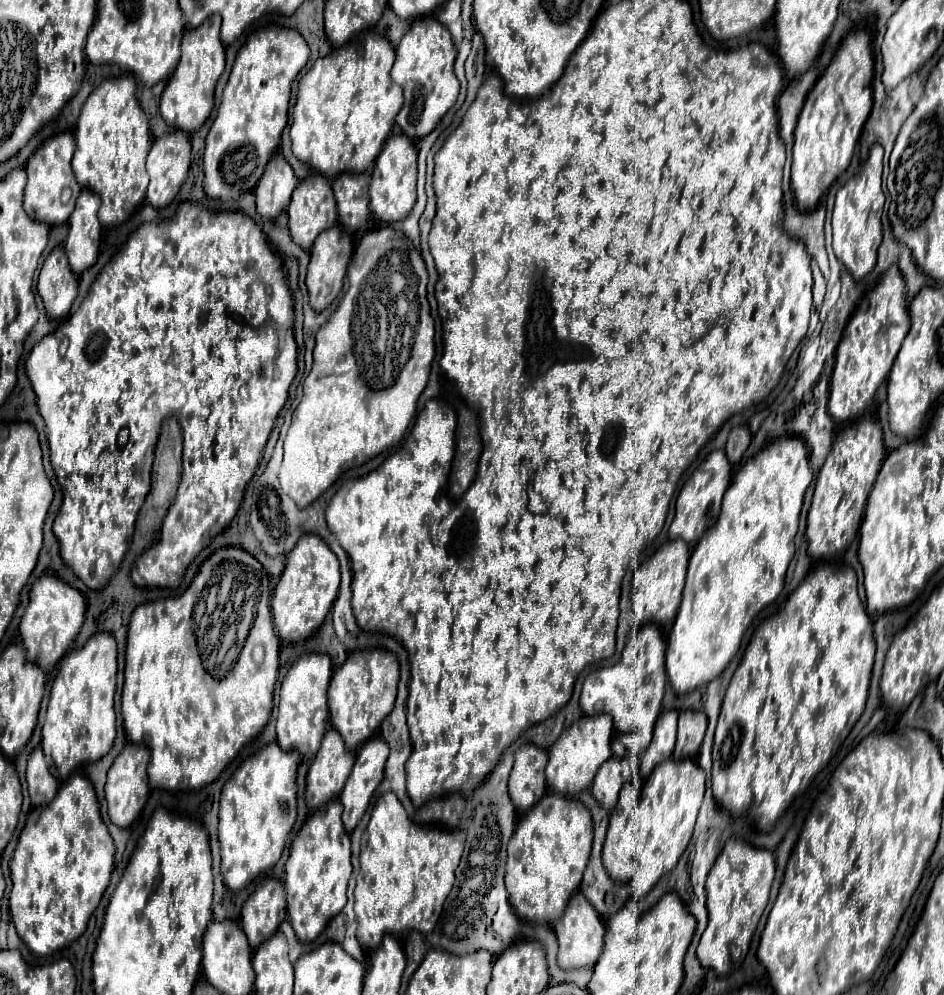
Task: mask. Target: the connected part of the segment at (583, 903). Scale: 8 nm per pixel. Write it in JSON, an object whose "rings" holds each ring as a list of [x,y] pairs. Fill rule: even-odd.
{"rings":[[[578,892],[570,898],[564,916],[554,924],[554,932],[558,936],[558,966],[562,970],[576,970],[576,968],[586,968],[586,966],[594,966],[602,946],[604,946],[604,924],[600,920],[600,916],[596,914],[594,906]]]}

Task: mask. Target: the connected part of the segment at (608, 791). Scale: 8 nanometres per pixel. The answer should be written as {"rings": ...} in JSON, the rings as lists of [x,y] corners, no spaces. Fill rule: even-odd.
{"rings":[[[610,758],[600,766],[592,784],[592,794],[602,808],[612,810],[612,806],[616,806],[622,786],[634,776],[634,766],[634,758]]]}

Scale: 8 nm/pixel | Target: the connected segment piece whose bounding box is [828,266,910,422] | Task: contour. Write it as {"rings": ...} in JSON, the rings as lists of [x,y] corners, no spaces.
{"rings":[[[892,266],[880,278],[876,288],[864,298],[860,308],[856,308],[838,344],[828,400],[828,414],[836,422],[858,418],[868,410],[868,406],[874,402],[880,384],[888,378],[908,330],[910,318],[904,296],[904,278],[900,276],[898,268]]]}

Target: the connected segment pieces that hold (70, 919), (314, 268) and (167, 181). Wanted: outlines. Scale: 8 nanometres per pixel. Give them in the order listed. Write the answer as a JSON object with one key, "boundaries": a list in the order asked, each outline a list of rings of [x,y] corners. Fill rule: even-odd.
{"boundaries":[[[[72,774],[58,790],[56,798],[46,806],[46,808],[34,808],[30,814],[28,814],[28,820],[26,820],[26,826],[20,834],[20,840],[18,840],[18,846],[16,846],[16,852],[12,856],[12,862],[10,862],[10,874],[12,874],[12,892],[10,892],[10,916],[12,916],[12,922],[18,930],[18,936],[24,940],[24,944],[40,954],[40,956],[48,956],[52,952],[56,952],[58,948],[62,946],[68,946],[70,942],[74,942],[84,930],[86,930],[86,924],[88,924],[88,918],[92,916],[92,912],[98,908],[100,900],[102,900],[102,894],[110,882],[110,876],[112,876],[112,870],[114,870],[114,842],[112,842],[112,836],[108,834],[108,828],[106,824],[102,822],[100,818],[100,810],[98,810],[98,800],[96,800],[96,792],[94,792],[94,786],[92,782],[84,776],[84,774]]],[[[334,226],[332,230],[326,230],[324,234],[320,234],[320,238],[316,238],[316,246],[312,246],[312,250],[310,250],[310,264],[308,264],[308,274],[306,274],[308,298],[310,298],[312,310],[322,312],[340,294],[352,250],[354,250],[352,236],[348,236],[340,226]]],[[[176,130],[156,138],[150,148],[146,166],[150,174],[146,200],[152,208],[166,208],[178,194],[190,170],[188,134]]]]}

